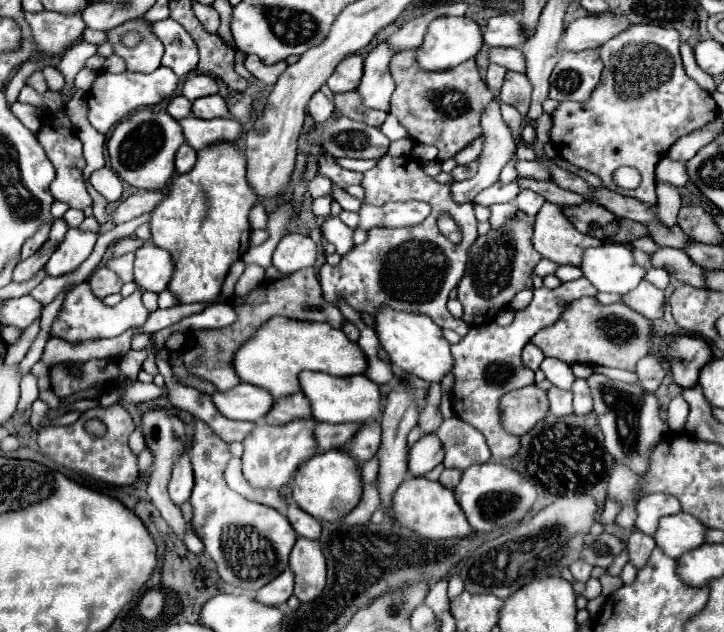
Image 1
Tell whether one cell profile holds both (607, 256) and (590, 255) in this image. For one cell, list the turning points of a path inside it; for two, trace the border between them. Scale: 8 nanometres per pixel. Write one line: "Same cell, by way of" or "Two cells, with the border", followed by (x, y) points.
Same cell, by way of (598, 256)

